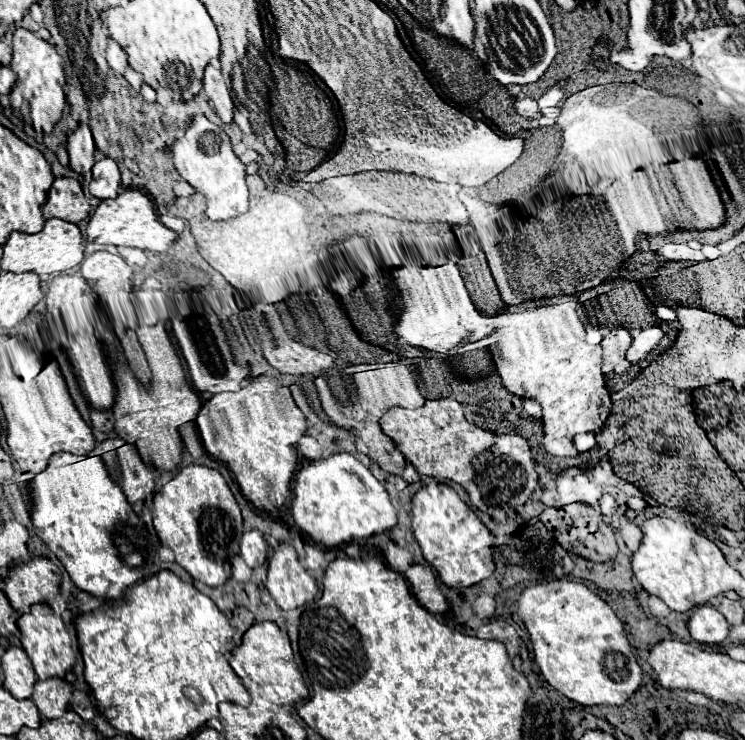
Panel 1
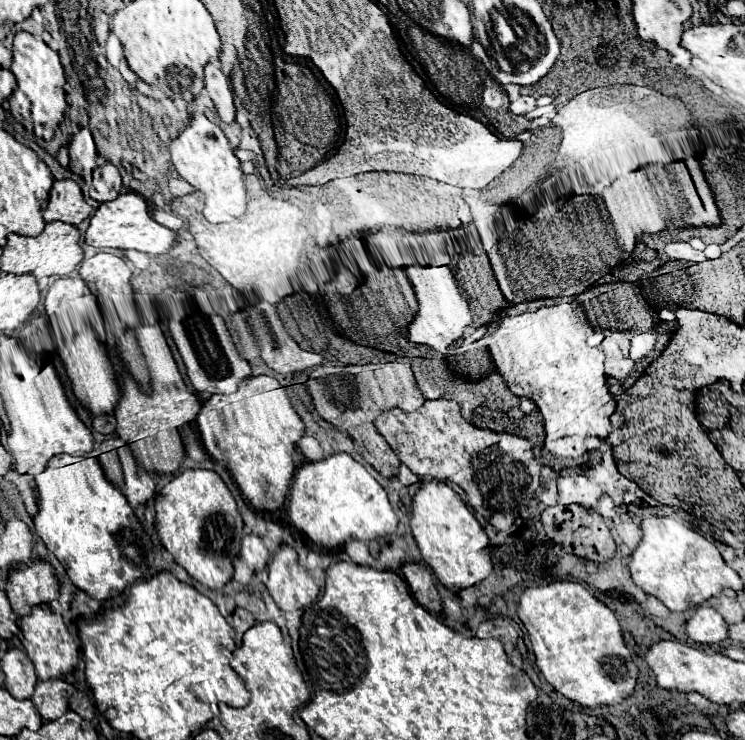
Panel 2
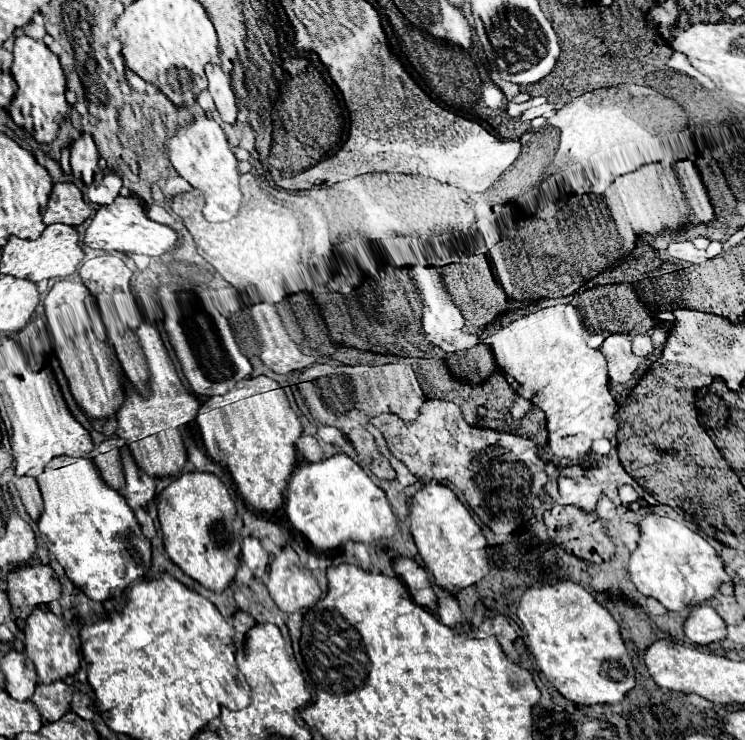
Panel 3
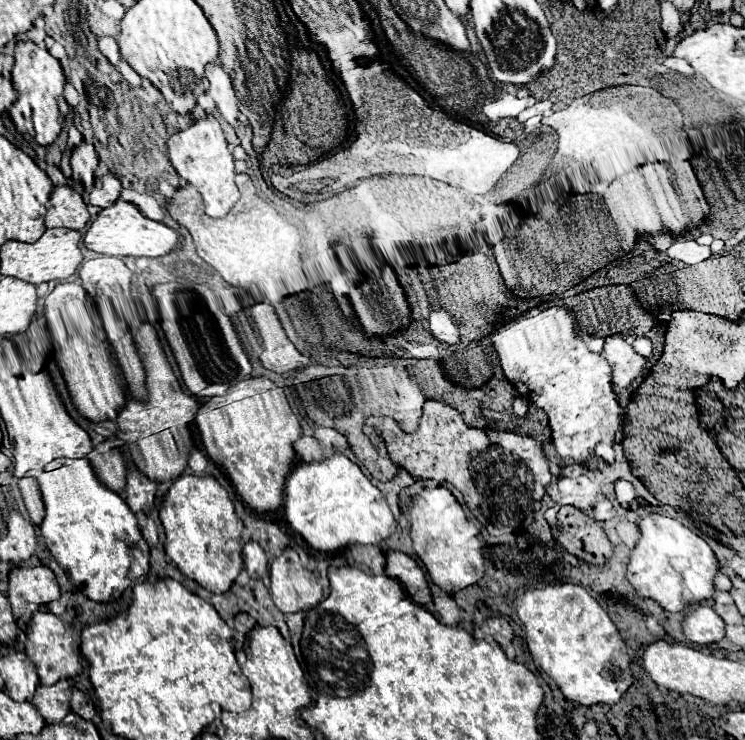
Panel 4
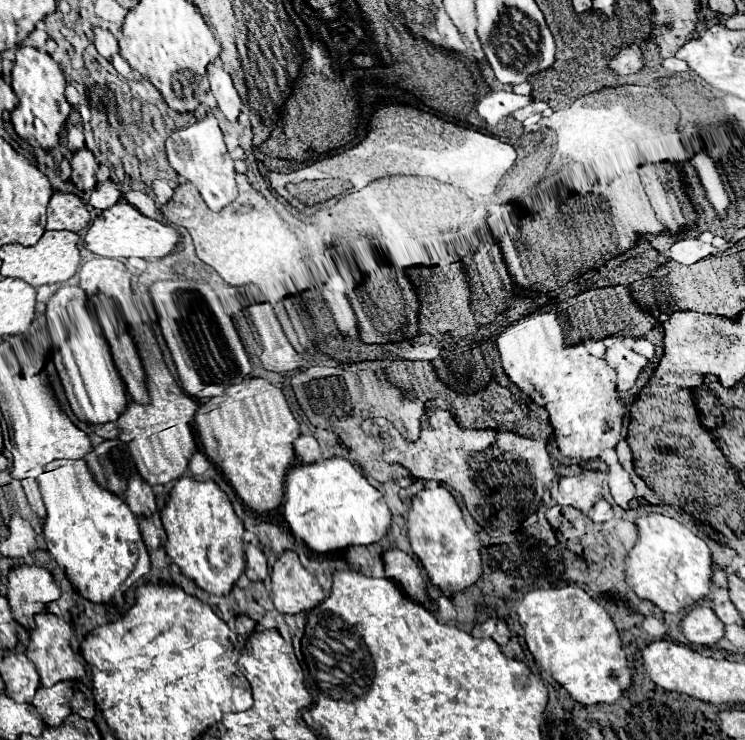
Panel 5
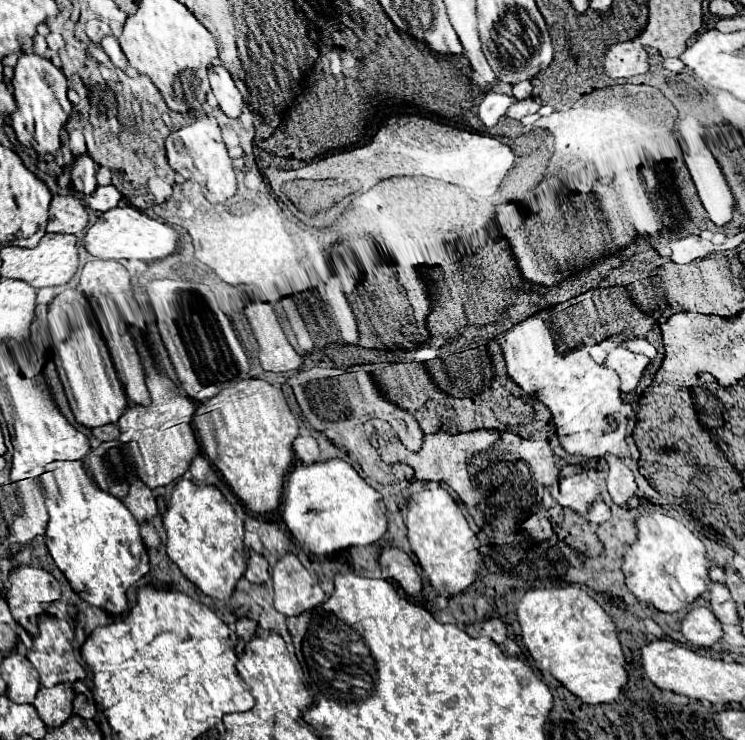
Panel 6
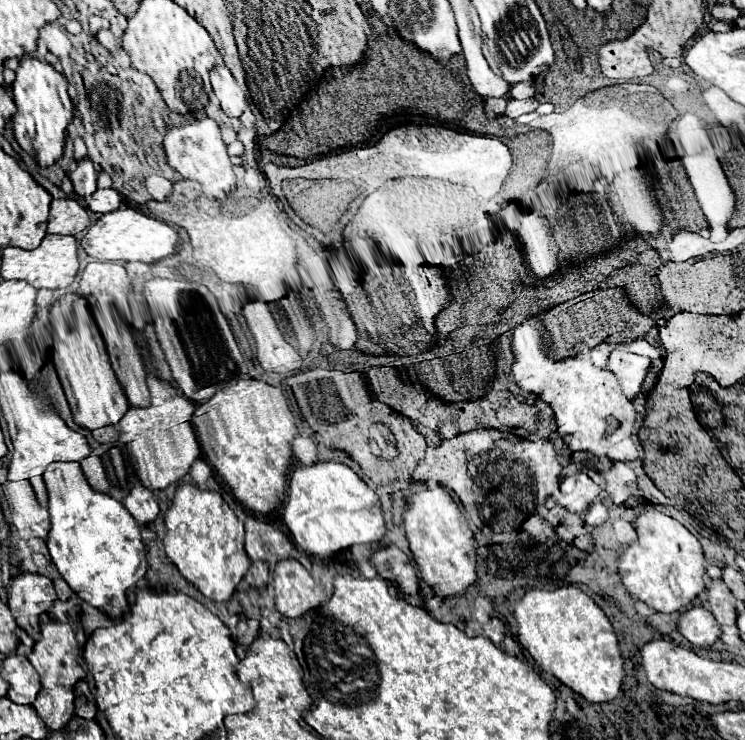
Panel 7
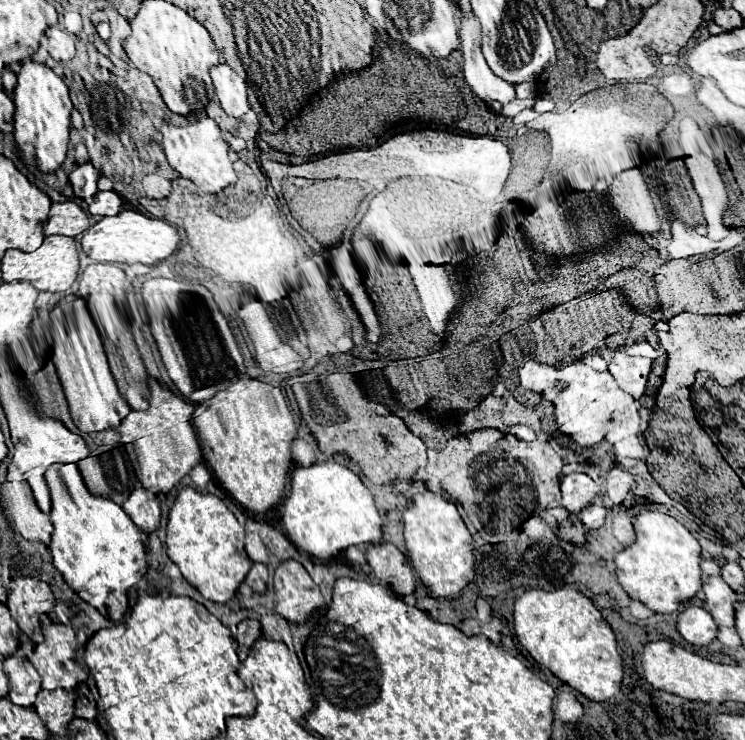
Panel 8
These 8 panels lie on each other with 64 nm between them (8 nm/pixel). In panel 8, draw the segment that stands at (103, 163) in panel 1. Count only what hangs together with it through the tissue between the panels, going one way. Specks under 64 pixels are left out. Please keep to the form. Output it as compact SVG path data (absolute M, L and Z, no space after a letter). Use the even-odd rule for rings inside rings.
M98 192L88 210L92 216L116 216L122 210L122 200L116 192Z

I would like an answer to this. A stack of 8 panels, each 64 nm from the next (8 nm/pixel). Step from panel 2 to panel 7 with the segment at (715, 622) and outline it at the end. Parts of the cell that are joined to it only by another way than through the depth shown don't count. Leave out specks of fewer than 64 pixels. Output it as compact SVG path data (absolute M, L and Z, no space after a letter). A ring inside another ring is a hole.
M692 606L682 612L678 620L680 634L694 646L708 648L720 638L720 626L716 618L702 606Z

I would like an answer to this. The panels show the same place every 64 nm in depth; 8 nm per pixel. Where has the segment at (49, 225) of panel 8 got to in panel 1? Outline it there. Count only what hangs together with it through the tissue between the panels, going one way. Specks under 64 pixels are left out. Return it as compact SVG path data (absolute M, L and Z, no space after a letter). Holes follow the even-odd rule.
M56 178L48 192L48 200L42 206L46 220L60 218L74 224L84 220L90 210L92 206L88 204L80 182L74 178Z

